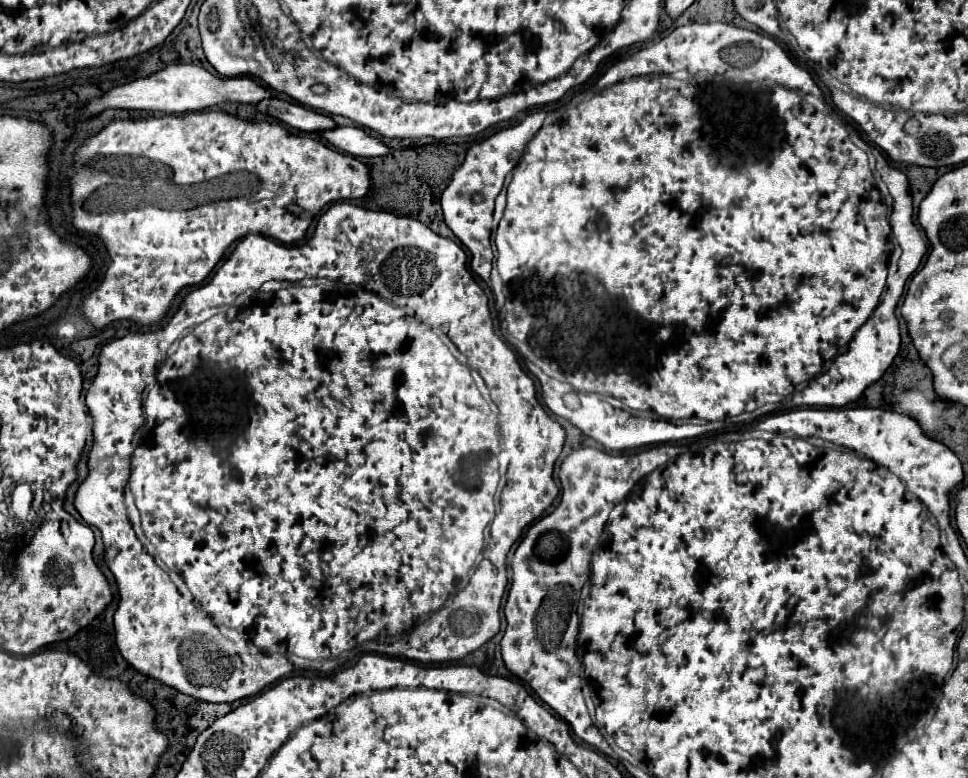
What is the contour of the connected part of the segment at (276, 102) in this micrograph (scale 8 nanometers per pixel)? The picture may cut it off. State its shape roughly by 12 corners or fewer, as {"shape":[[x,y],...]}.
{"shape":[[263,99],[261,113],[293,129],[337,127],[331,117],[283,99]]}

